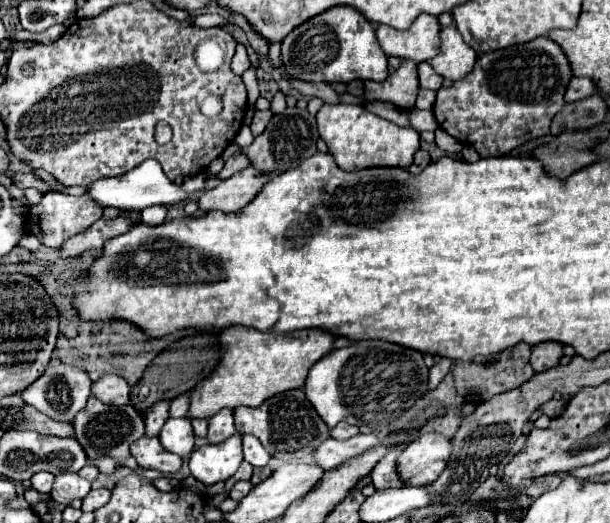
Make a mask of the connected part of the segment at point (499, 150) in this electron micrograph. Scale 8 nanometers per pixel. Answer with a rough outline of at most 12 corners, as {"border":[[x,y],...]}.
{"border":[[551,38],[487,52],[437,92],[481,158],[549,134],[573,72]]}

